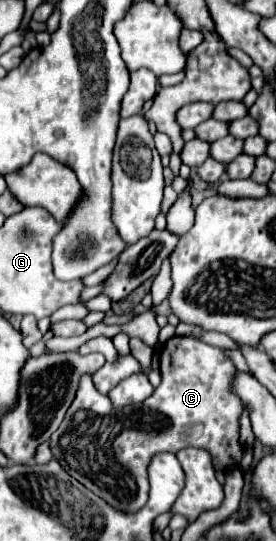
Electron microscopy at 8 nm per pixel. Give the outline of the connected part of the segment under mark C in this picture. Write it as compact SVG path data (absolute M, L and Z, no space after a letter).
M173 336L163 344L159 364L163 376L161 384L145 402L127 408L113 408L109 398L95 390L91 376L83 374L79 378L75 400L69 406L59 430L55 432L55 438L51 438L53 456L59 460L63 470L119 510L135 512L145 506L149 494L147 468L151 464L151 458L159 452L179 452L187 446L205 448L211 452L215 468L223 466L223 470L231 470L243 454L243 446L239 442L239 414L243 410L243 402L233 390L237 368L223 354L223 350L213 348L191 336Z

